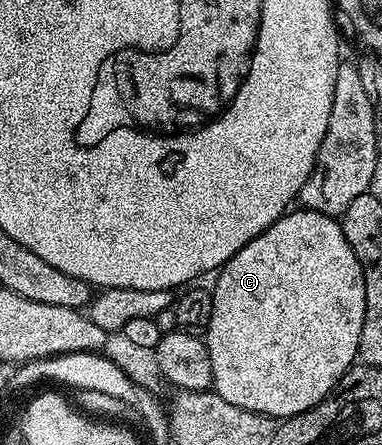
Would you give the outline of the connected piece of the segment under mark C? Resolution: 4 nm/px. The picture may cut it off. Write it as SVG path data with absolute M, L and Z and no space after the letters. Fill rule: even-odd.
M289 210L281 219L274 221L270 229L254 237L254 241L250 241L242 249L238 249L238 253L234 253L234 257L230 257L230 261L220 268L215 279L216 287L211 288L210 325L208 332L202 338L210 353L212 387L216 394L221 395L230 405L238 405L242 409L270 415L277 421L289 419L291 415L302 413L318 401L322 401L322 397L331 393L336 382L347 373L348 368L357 362L362 337L362 321L366 317L366 285L362 265L358 257L354 257L354 249L350 249L350 241L346 241L346 233L342 233L339 218L317 211Z

